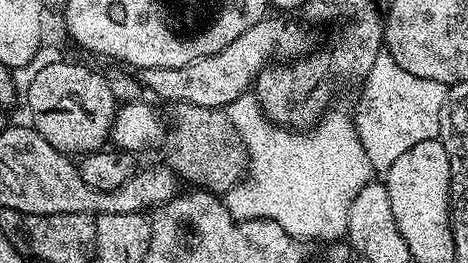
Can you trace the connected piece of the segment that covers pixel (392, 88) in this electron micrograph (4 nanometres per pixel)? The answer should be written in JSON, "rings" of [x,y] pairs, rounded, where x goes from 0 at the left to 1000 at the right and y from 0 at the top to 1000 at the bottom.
{"rings":[[[814,190],[808,221],[799,221],[799,251],[791,251],[778,293],[774,331],[778,354],[761,395],[756,452],[797,658],[827,654],[855,589],[868,586],[868,570],[893,555],[893,540],[938,521],[944,388],[953,388],[959,323],[874,281],[842,236],[827,190]]]}

